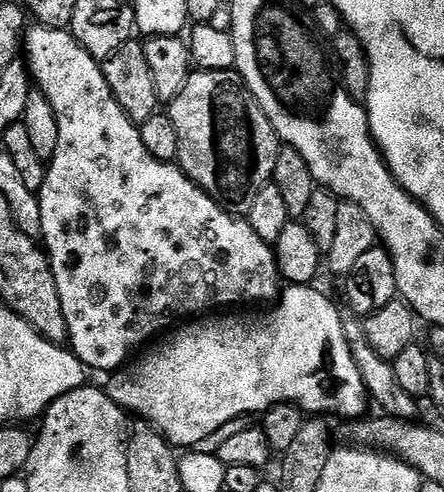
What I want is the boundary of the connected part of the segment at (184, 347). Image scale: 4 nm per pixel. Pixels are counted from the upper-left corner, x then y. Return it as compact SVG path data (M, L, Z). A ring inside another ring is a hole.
M287 285L281 291L280 297L277 299L274 311L265 318L262 314L238 314L242 312L226 312L223 318L214 318L218 316L202 316L197 320L187 321L185 324L179 325L173 331L174 335L163 344L159 350L154 350L151 354L146 354L138 363L135 361L129 368L123 369L121 372L115 373L114 378L108 385L108 393L111 400L116 405L121 406L123 411L139 414L139 419L145 420L155 430L161 432L166 441L175 447L181 448L198 448L201 447L202 441L209 434L217 432L221 426L229 427L233 418L238 418L241 414L261 415L272 406L281 406L289 404L298 407L299 410L310 416L327 416L326 414L339 414L342 420L358 420L367 413L366 402L368 403L368 395L366 385L360 376L360 370L356 368L356 362L352 360L350 352L350 342L346 339L344 320L338 316L338 310L321 294L320 291L314 290L313 285L309 286L292 286Z

